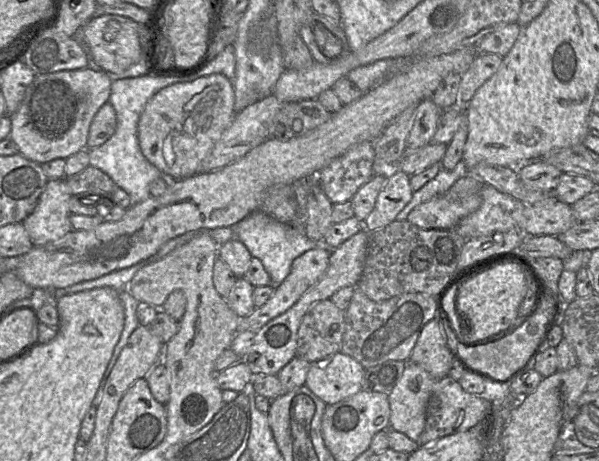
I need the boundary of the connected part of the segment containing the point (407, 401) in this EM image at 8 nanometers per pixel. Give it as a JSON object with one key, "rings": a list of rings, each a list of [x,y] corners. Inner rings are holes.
{"rings":[[[406,361],[404,372],[389,396],[390,428],[419,441],[435,380],[419,365]]]}

